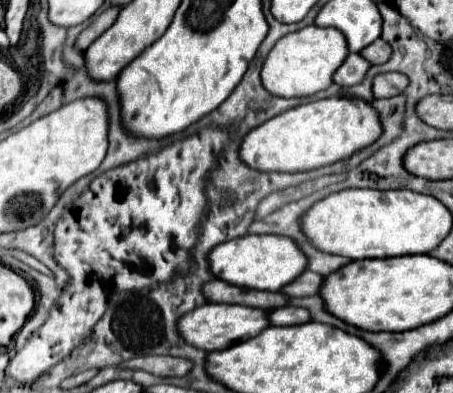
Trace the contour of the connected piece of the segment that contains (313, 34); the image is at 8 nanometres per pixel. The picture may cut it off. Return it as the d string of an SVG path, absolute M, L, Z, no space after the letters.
M306 26L296 32L280 38L266 56L260 78L270 94L292 98L292 96L312 96L320 90L326 90L332 84L332 74L340 68L340 64L348 56L348 44L342 32L336 28L320 28Z

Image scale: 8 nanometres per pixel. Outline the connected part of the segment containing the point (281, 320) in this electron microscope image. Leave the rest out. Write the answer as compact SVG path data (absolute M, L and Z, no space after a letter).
M282 306L272 312L268 312L268 322L272 326L286 326L286 324L304 324L308 322L308 310L294 308L294 306Z

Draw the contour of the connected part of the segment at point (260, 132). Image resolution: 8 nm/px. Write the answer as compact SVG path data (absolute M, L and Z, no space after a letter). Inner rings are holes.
M334 96L300 104L256 126L242 138L240 158L246 166L262 172L308 172L350 158L382 134L378 112L360 98Z

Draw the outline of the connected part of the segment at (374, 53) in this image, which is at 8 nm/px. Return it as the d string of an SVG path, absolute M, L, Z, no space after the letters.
M378 38L378 40L374 40L370 46L366 46L360 54L362 54L370 64L384 64L384 62L390 58L392 48L390 48L382 38Z

